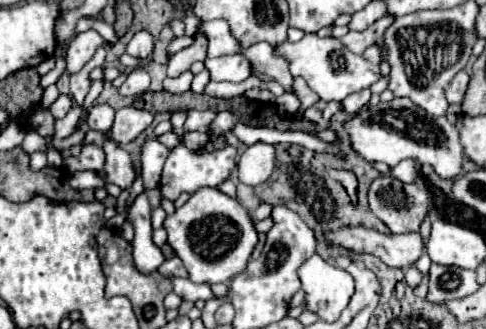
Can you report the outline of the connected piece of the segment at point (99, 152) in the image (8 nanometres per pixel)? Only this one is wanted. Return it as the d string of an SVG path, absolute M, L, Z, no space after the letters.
M89 144L83 146L83 152L79 158L65 158L65 166L69 168L69 172L77 172L77 170L103 170L105 166L105 152L101 146Z

